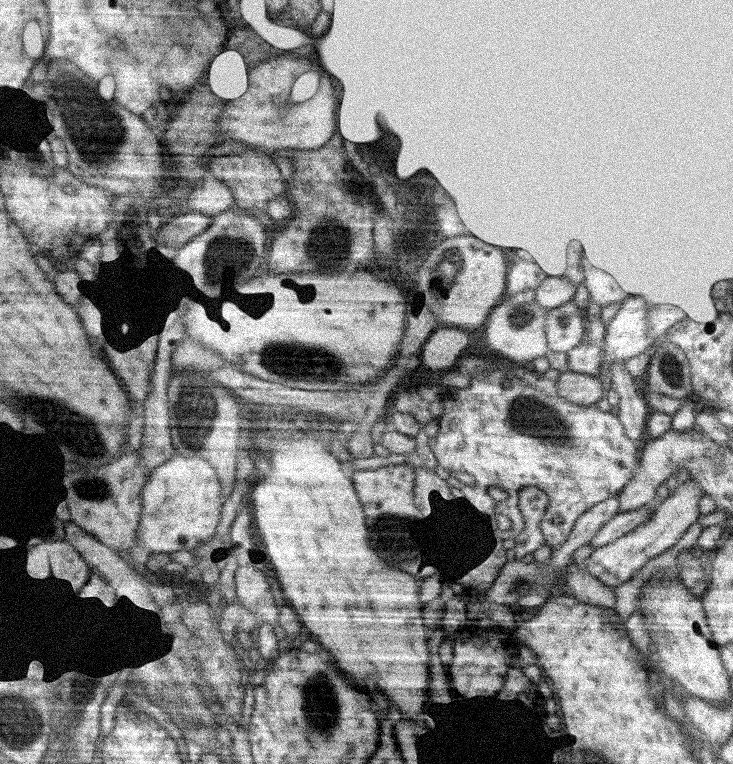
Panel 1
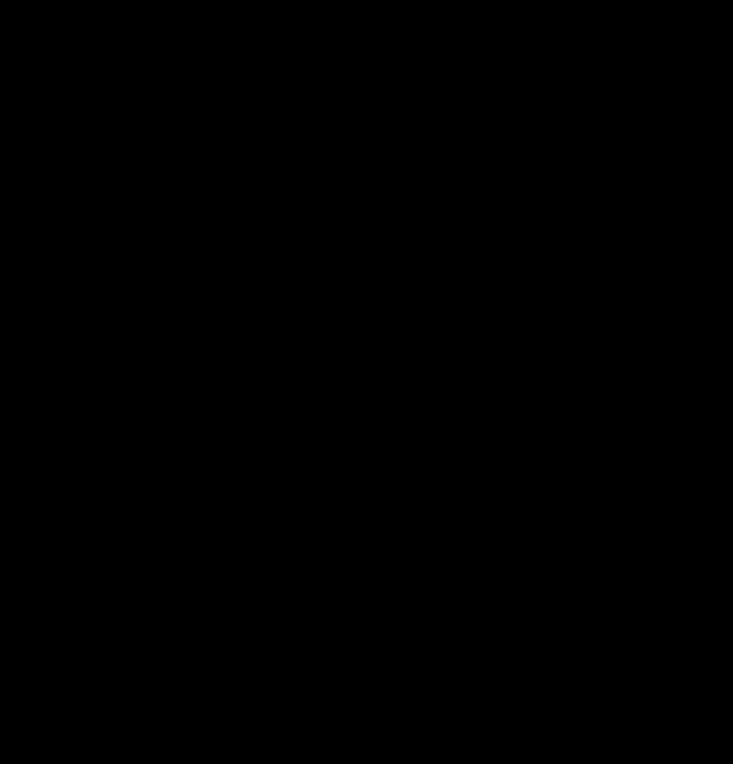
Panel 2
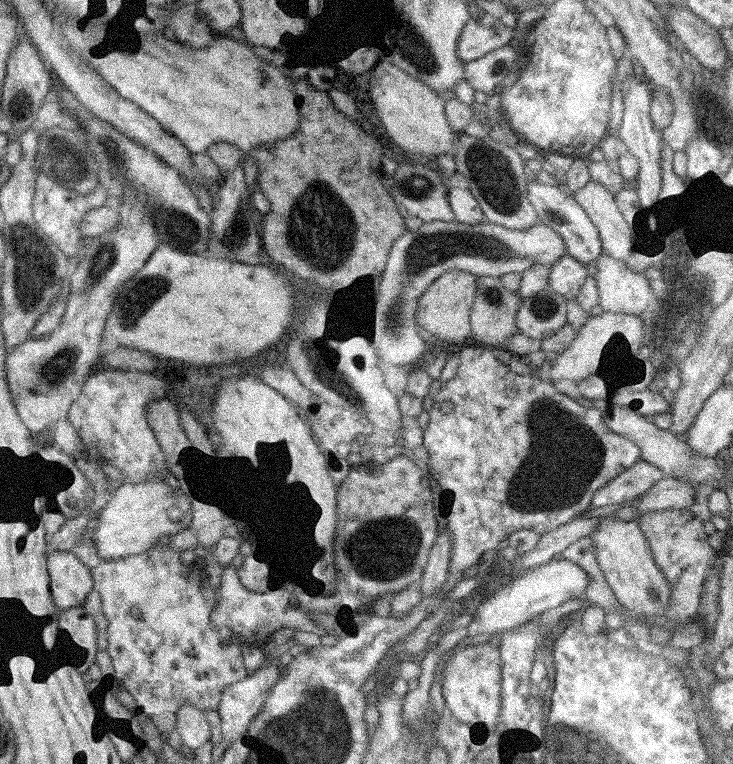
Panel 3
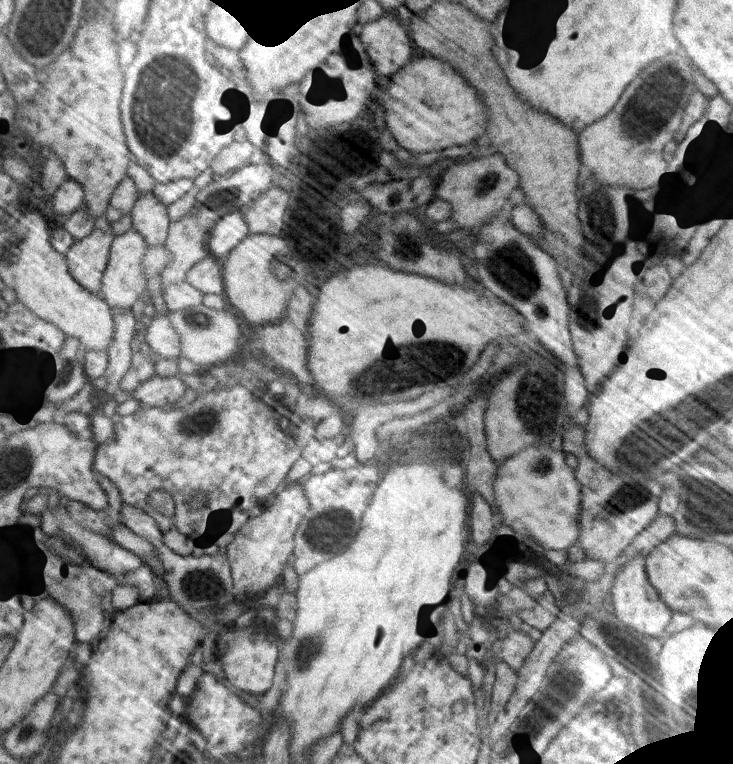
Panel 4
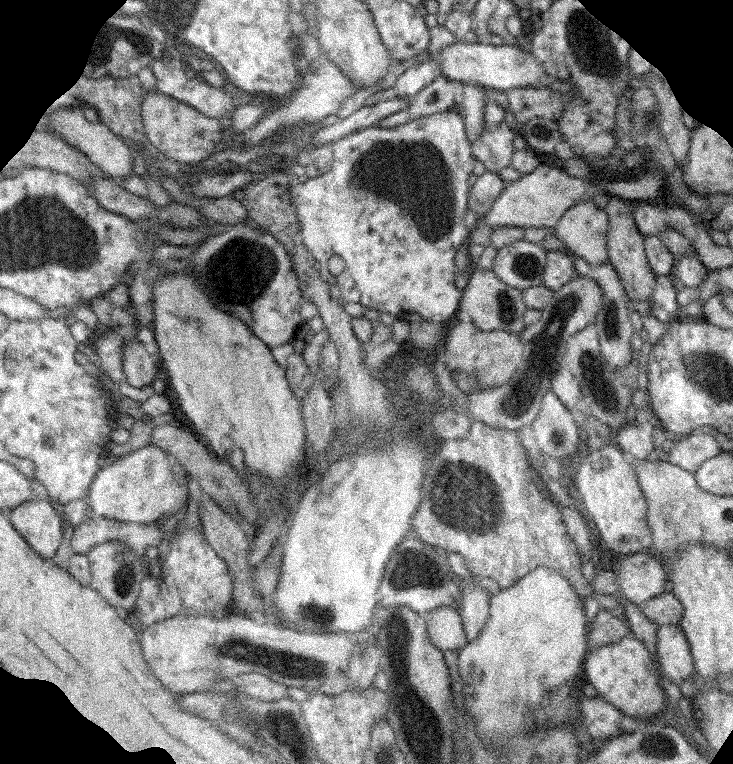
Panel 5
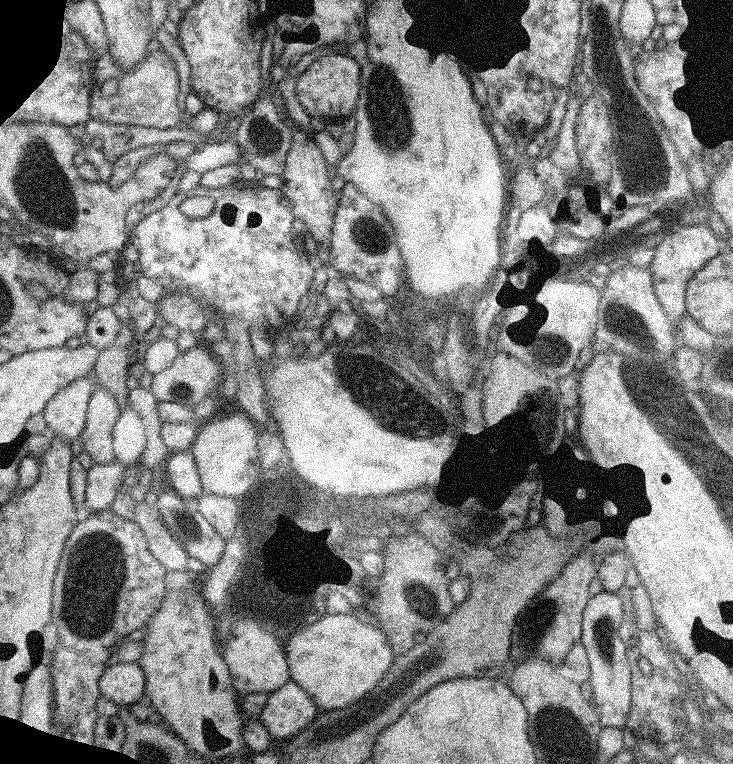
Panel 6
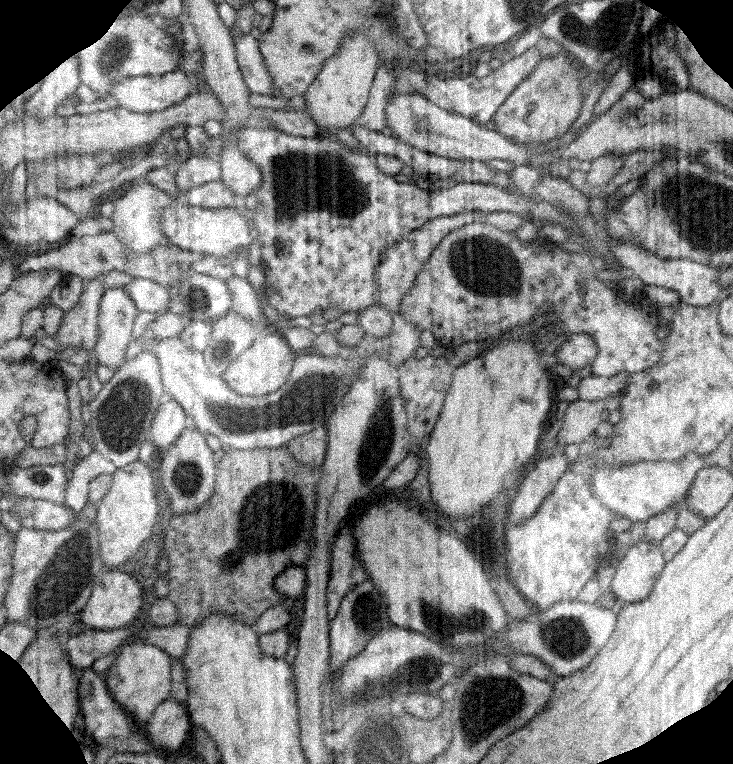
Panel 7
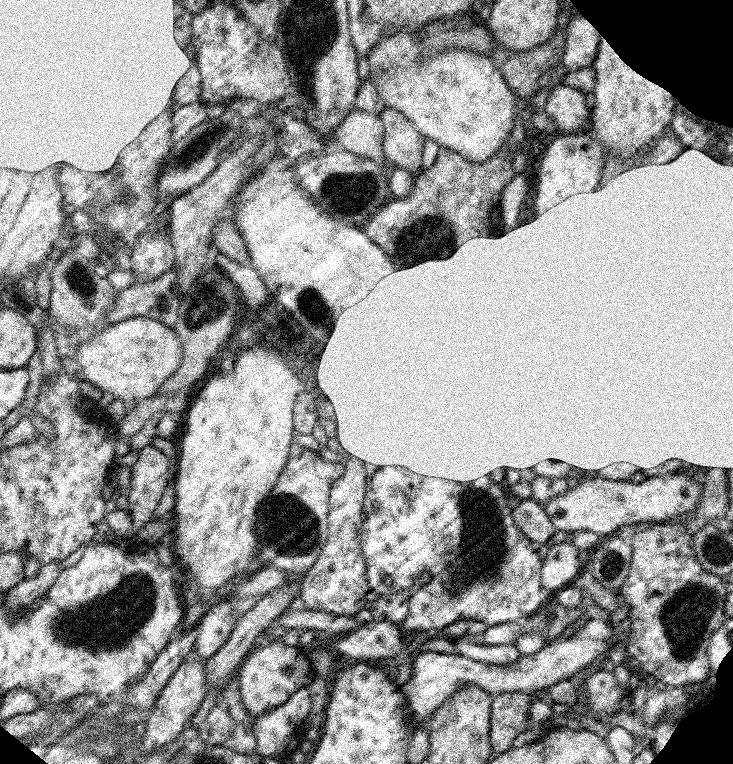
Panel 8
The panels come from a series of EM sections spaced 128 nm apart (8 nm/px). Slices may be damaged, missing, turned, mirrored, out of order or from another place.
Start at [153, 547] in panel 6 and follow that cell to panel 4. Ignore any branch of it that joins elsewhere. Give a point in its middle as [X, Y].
[236, 154]

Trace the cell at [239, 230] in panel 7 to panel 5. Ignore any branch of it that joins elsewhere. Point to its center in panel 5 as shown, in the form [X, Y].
[542, 198]

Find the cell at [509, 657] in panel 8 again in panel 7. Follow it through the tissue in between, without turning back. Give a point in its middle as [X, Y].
[249, 59]

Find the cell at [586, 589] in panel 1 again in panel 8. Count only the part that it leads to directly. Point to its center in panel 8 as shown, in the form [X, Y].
[377, 641]

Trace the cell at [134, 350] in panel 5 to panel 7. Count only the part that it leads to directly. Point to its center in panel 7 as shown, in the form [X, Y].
[576, 352]

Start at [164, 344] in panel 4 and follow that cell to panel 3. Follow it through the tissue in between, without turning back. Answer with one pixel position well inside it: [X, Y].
[544, 314]

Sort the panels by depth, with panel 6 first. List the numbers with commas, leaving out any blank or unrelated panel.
6, 4, 1, 8, 5, 3, 7

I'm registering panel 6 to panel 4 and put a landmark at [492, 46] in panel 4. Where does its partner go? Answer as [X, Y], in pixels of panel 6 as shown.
[392, 740]

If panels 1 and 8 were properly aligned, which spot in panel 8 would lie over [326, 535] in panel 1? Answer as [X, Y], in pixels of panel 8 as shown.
[239, 476]

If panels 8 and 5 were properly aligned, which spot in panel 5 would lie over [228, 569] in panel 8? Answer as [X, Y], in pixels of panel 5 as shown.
[176, 247]

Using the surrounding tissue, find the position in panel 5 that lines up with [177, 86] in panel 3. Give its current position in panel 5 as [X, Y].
[509, 703]

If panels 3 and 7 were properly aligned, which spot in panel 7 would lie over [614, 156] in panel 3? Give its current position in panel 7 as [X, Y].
[35, 330]

